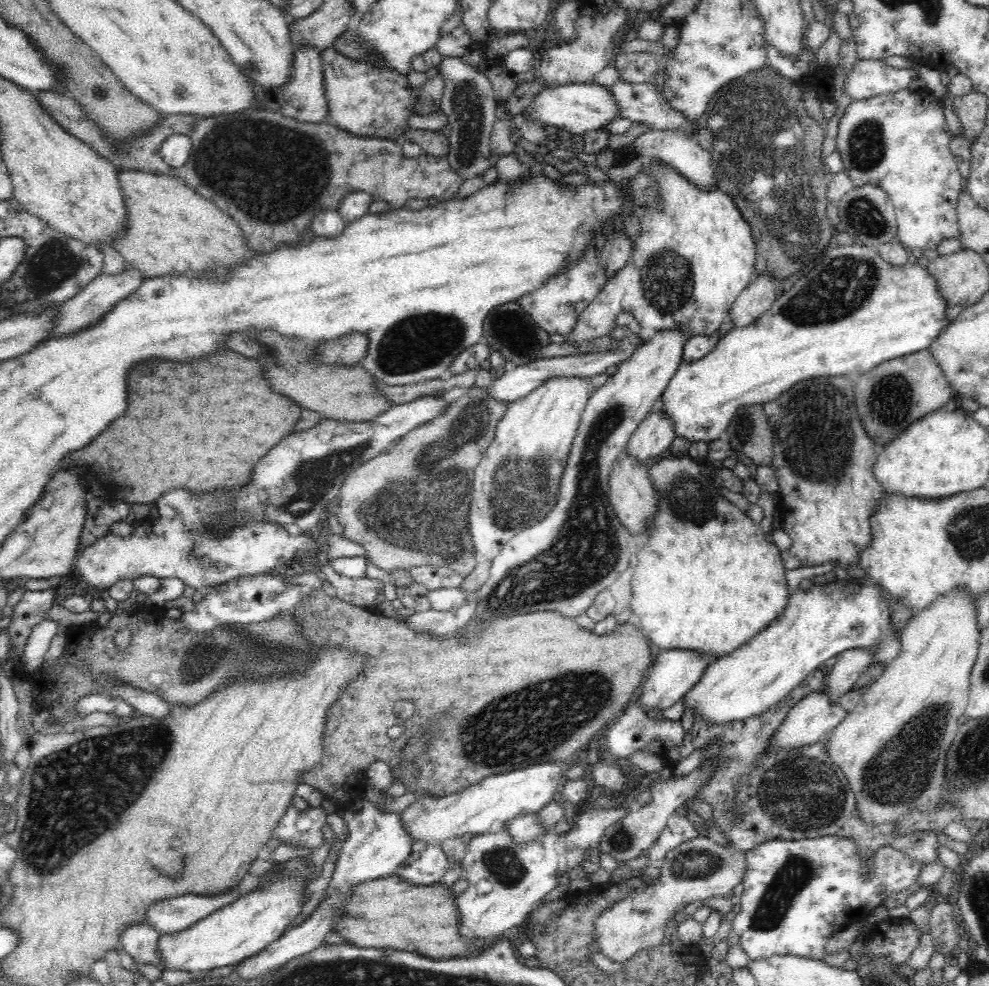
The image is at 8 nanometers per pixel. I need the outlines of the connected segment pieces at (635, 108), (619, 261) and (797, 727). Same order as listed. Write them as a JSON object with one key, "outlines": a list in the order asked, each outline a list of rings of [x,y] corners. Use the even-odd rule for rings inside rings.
{"outlines":[[[[619,79],[610,87],[610,93],[614,95],[620,118],[646,124],[647,131],[680,130],[695,137],[695,125],[666,103],[655,84],[630,84]]],[[[622,230],[606,236],[606,243],[600,252],[599,264],[605,270],[607,278],[628,264],[630,254],[632,254],[632,246],[629,236],[626,236],[626,232],[622,232]]],[[[824,691],[808,693],[789,710],[786,720],[774,733],[767,750],[794,750],[821,742],[846,716],[848,713],[845,709],[833,704]]]]}

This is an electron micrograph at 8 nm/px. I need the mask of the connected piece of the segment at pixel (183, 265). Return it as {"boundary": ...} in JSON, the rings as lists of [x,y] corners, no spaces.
{"boundary":[[[128,170],[128,172],[118,171],[118,182],[121,186],[121,191],[124,197],[124,206],[126,209],[126,220],[123,226],[124,236],[120,236],[117,242],[114,242],[114,248],[120,252],[124,257],[125,264],[129,268],[138,269],[144,277],[157,277],[162,275],[172,275],[177,277],[178,275],[188,275],[189,277],[203,277],[204,275],[214,276],[216,272],[227,271],[230,267],[237,265],[238,263],[244,263],[250,256],[254,256],[254,251],[244,241],[242,232],[239,229],[238,224],[232,220],[225,212],[222,212],[217,204],[208,202],[206,198],[200,196],[195,190],[188,187],[182,179],[174,178],[174,176],[166,176],[166,174],[150,174],[150,172],[140,172],[140,170]]]}

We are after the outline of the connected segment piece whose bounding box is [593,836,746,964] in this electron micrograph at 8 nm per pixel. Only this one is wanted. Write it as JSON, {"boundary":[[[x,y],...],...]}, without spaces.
{"boundary":[[[698,836],[669,850],[658,867],[658,878],[651,879],[642,890],[616,901],[593,922],[597,950],[612,962],[623,964],[639,951],[660,944],[668,920],[682,917],[684,907],[690,902],[730,896],[745,875],[746,854],[733,845],[724,847],[708,837]]]}

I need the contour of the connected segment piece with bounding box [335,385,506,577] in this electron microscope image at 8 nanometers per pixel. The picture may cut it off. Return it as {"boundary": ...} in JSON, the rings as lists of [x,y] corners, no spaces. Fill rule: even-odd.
{"boundary":[[[474,385],[436,418],[408,432],[392,445],[392,449],[367,460],[358,470],[346,476],[338,492],[340,500],[335,511],[344,537],[361,544],[372,564],[388,573],[394,569],[436,565],[450,567],[465,577],[470,574],[479,561],[469,533],[475,468],[494,440],[494,430],[504,412],[505,402],[494,399],[488,393],[488,387],[482,389]]]}

